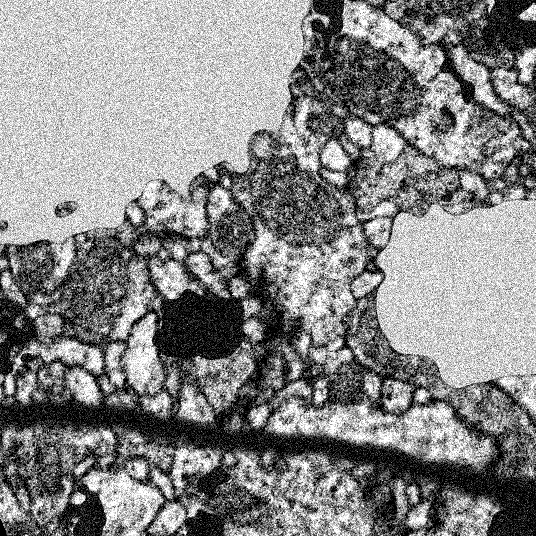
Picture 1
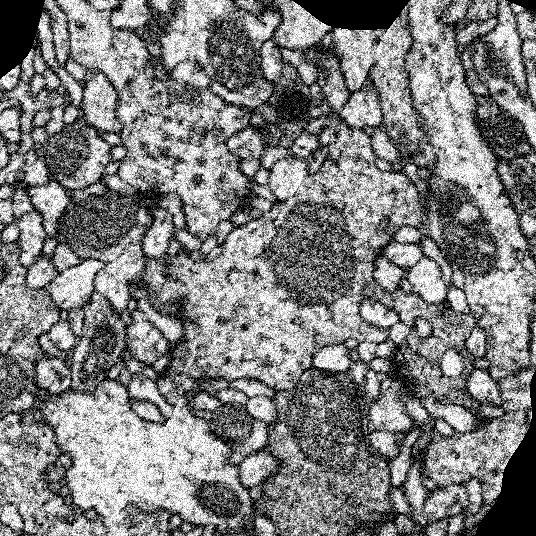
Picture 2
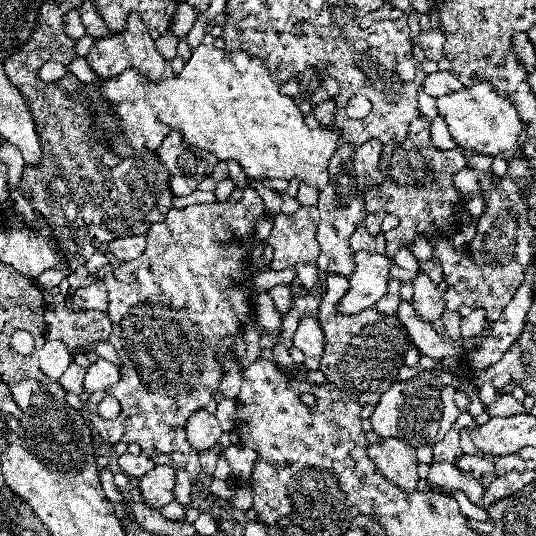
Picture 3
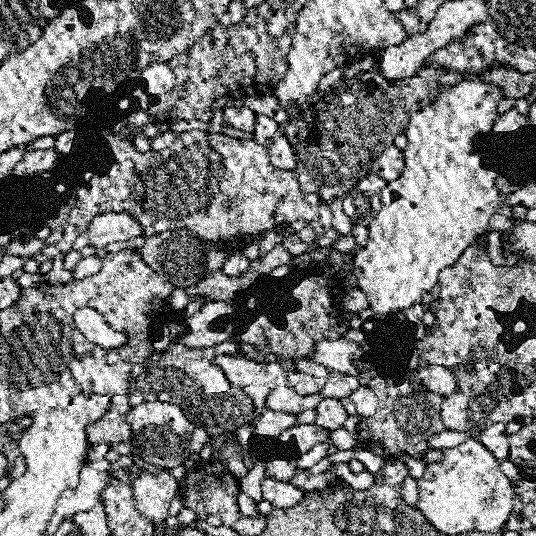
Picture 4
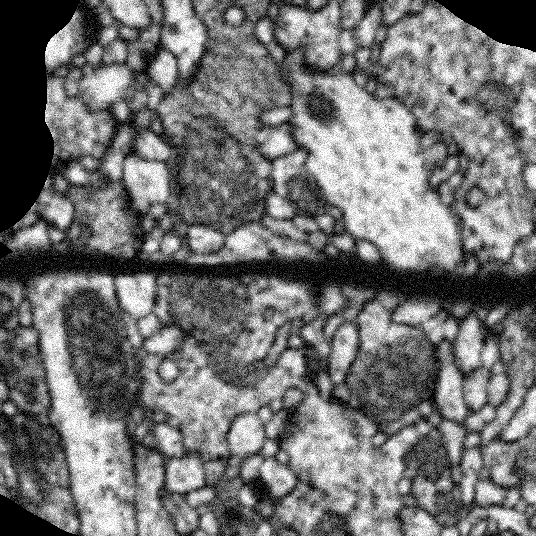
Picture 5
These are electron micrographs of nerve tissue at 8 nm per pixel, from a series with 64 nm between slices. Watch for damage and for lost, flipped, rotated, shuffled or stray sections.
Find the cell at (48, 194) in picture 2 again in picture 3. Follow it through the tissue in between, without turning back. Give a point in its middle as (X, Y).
(427, 342)

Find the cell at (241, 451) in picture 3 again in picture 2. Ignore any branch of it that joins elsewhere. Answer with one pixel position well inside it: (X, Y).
(246, 145)

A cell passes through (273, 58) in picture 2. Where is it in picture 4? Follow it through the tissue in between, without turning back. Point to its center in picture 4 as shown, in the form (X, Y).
(4, 293)

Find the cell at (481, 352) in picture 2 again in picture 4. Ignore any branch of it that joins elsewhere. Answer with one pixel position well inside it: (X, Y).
(237, 10)

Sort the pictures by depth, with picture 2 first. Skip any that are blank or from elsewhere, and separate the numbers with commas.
2, 5, 3, 1, 4

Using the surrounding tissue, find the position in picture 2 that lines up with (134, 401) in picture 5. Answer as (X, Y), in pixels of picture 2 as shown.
(419, 182)

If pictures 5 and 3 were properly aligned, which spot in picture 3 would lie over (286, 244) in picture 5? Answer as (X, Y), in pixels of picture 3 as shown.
(197, 212)

